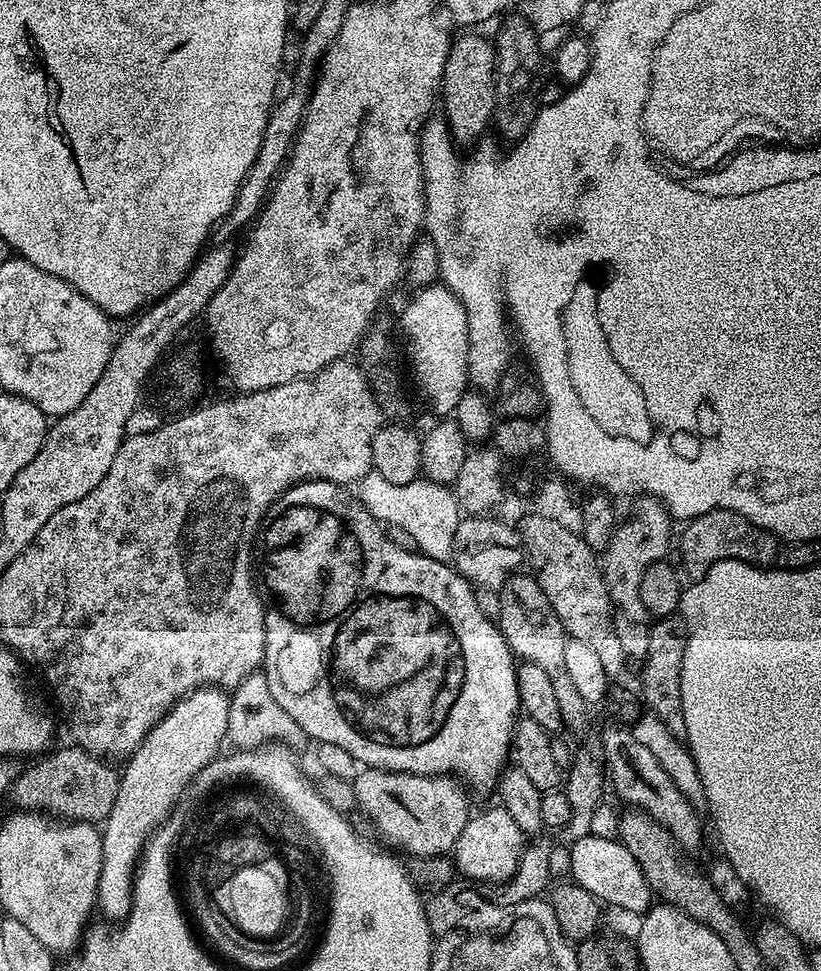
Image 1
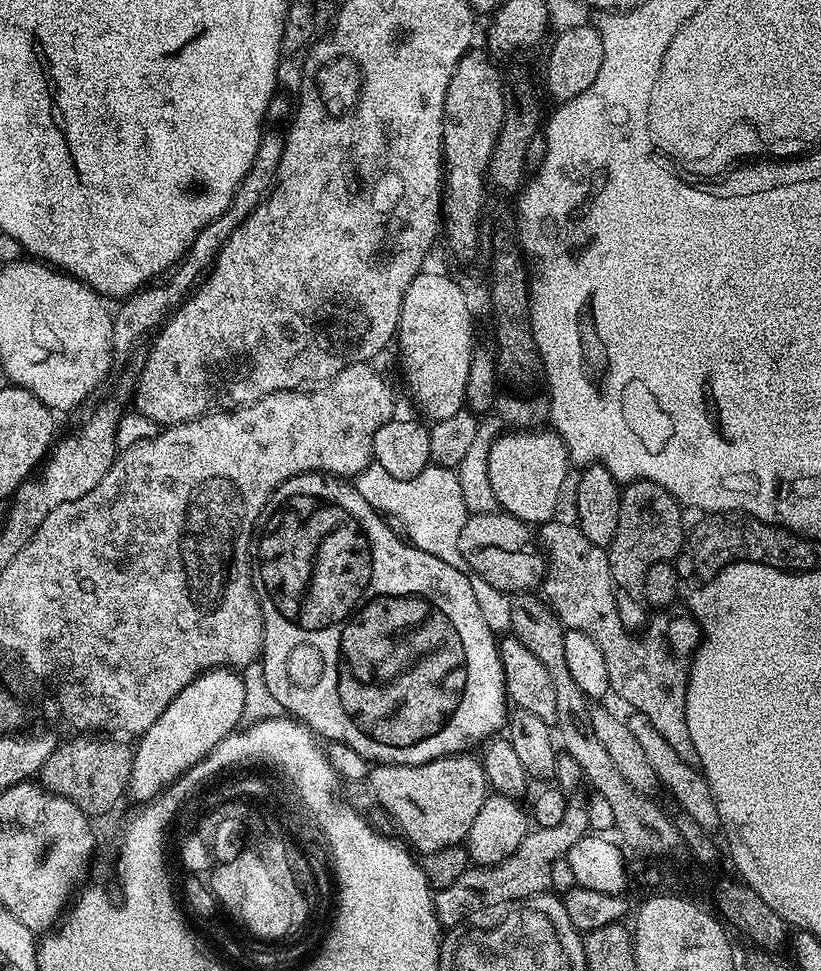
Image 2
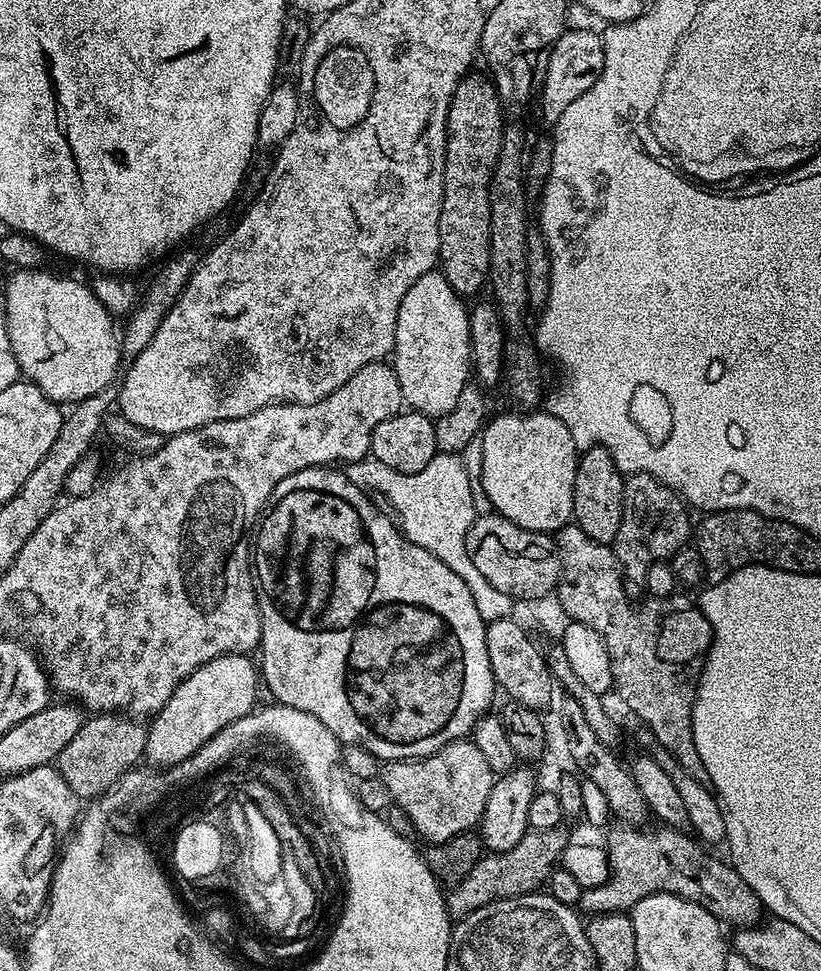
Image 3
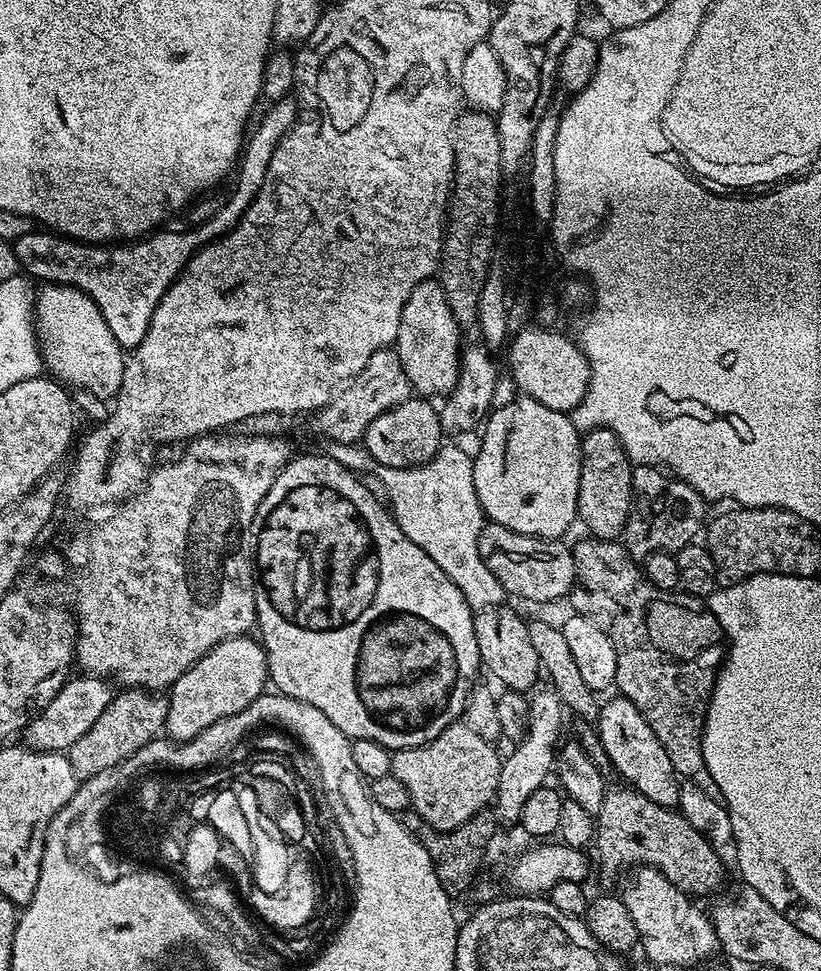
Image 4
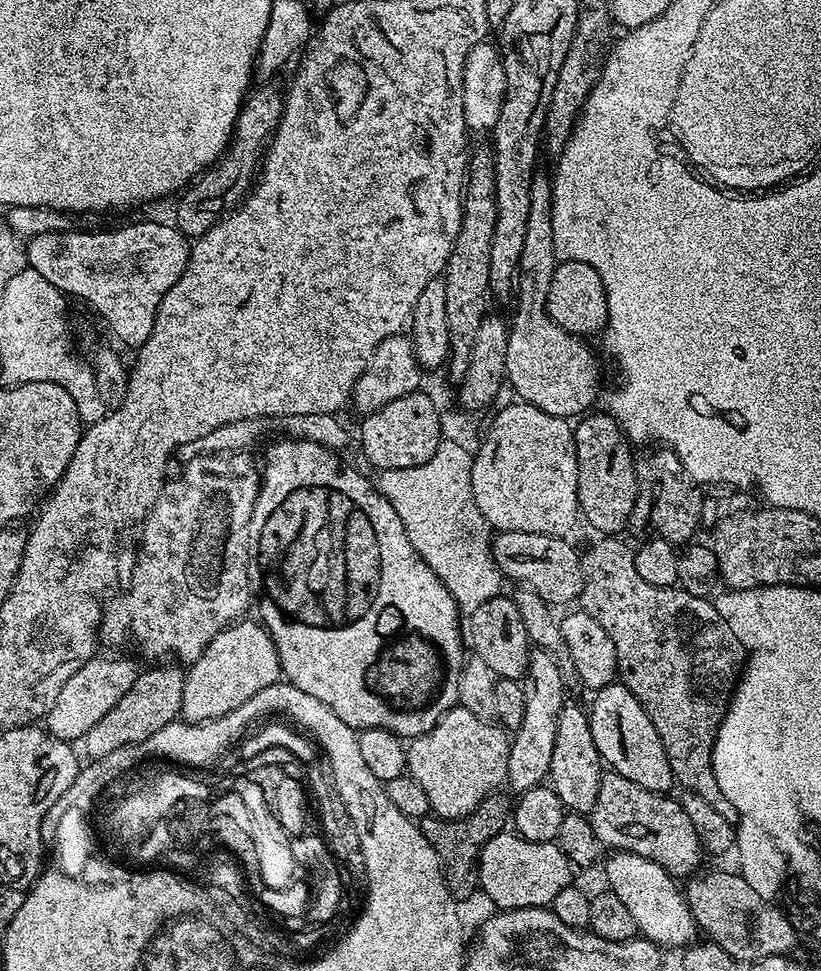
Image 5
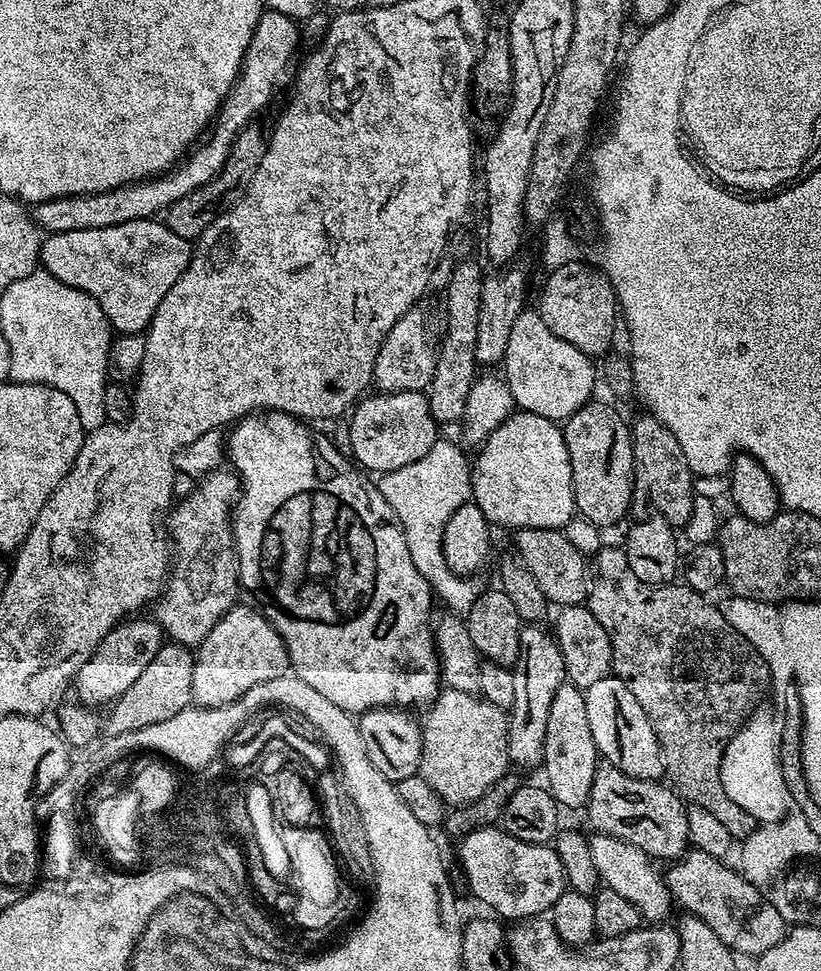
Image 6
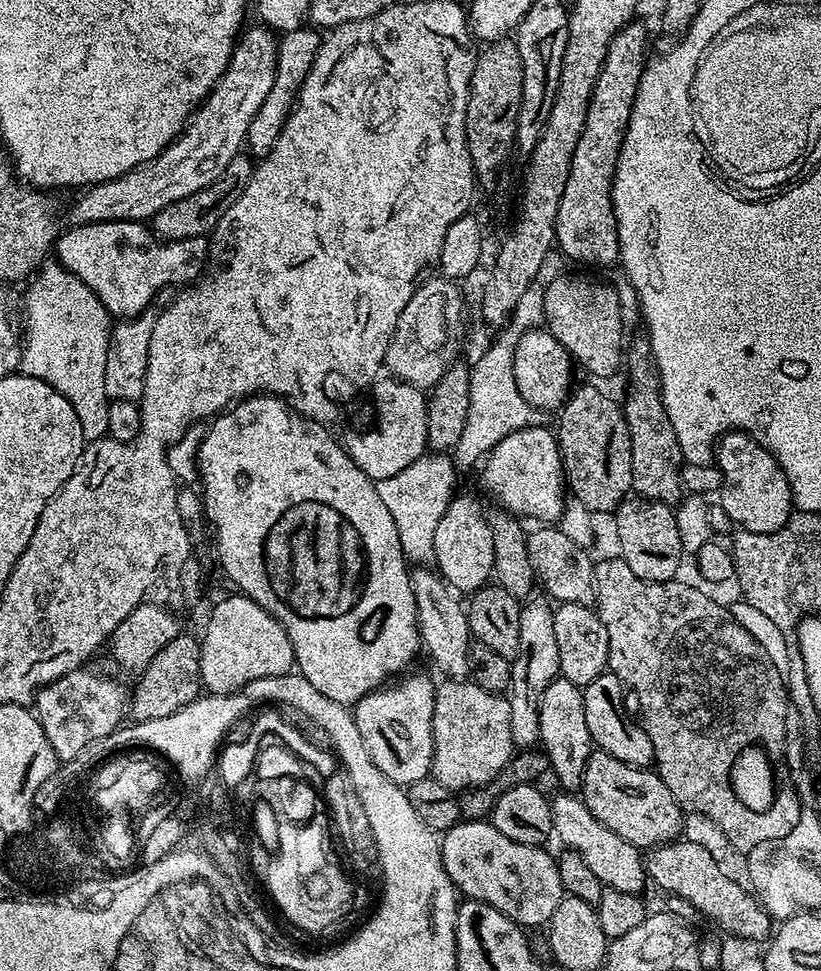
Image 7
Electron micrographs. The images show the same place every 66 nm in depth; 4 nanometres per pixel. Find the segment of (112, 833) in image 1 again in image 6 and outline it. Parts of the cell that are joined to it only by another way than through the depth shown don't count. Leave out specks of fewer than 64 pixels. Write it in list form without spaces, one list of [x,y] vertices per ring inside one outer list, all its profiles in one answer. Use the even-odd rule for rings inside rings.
[[[237,603],[195,649],[192,699],[199,707],[226,706],[240,700],[250,686],[289,675],[288,651],[278,630],[274,630],[263,612],[252,608]]]

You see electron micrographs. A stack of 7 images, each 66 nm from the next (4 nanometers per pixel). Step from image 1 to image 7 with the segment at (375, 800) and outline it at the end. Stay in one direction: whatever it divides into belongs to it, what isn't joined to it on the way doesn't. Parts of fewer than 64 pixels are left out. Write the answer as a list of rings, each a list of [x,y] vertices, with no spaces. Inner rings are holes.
[[[444,678],[441,681],[436,684],[434,698],[434,756],[430,776],[459,794],[466,788],[477,788],[490,782],[500,773],[502,766],[512,759],[514,745],[510,734],[510,706],[501,693],[482,690],[482,686],[478,686],[471,678]]]

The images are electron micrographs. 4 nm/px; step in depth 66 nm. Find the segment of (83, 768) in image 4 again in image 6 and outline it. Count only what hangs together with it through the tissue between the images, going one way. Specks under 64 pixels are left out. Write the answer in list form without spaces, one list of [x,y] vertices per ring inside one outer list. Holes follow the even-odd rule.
[[[171,642],[161,645],[152,663],[142,670],[141,677],[111,705],[111,714],[104,718],[103,733],[107,736],[130,733],[156,722],[166,722],[189,707],[193,701],[194,660],[195,655],[185,645]]]

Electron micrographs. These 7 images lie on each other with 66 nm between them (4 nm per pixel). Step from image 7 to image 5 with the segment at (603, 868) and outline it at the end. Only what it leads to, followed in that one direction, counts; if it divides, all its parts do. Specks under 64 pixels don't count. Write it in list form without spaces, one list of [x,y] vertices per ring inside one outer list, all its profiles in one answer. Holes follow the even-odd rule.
[[[616,850],[604,864],[604,876],[608,879],[607,887],[630,910],[634,917],[637,933],[643,939],[653,940],[661,949],[683,949],[697,939],[698,929],[696,919],[688,905],[688,897],[676,886],[677,881],[668,872],[663,863],[660,864],[643,851],[629,852]]]

